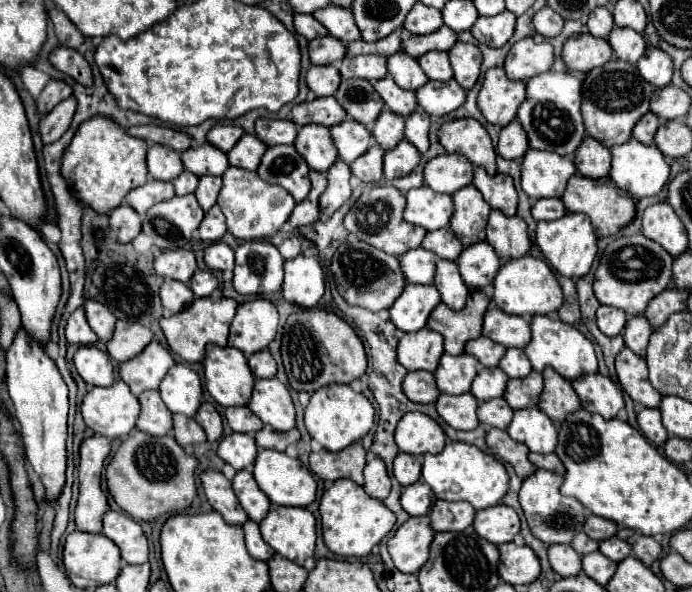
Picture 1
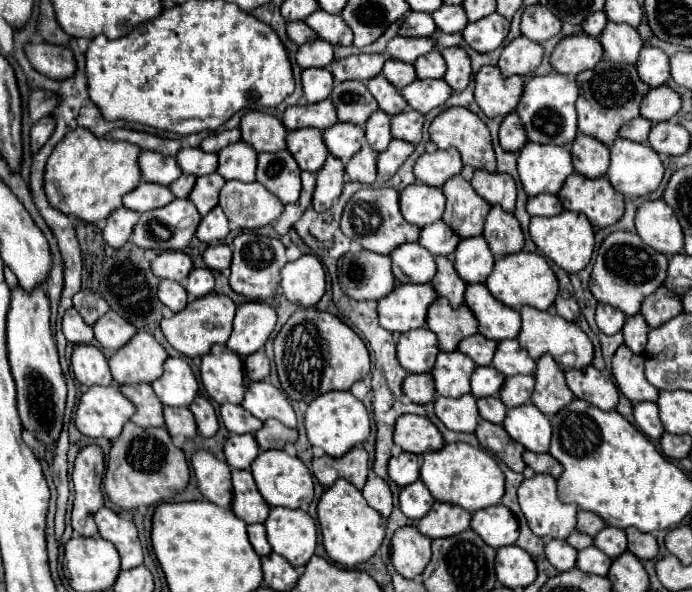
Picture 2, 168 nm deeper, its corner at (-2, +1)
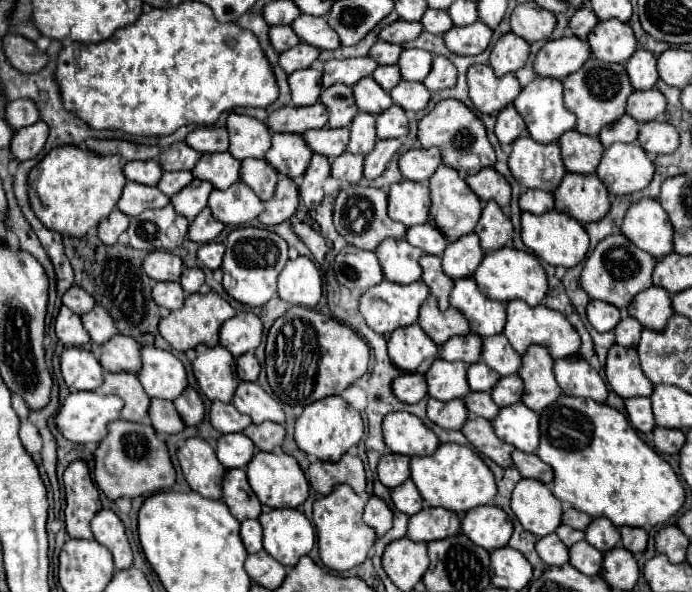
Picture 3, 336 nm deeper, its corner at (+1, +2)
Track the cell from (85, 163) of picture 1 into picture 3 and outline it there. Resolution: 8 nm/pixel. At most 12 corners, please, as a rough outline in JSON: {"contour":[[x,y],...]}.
{"contour":[[59,145],[29,173],[45,227],[83,237],[115,209],[119,153]]}

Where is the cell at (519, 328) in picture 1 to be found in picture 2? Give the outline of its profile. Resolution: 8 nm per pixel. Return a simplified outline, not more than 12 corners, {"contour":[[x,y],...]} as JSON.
{"contour":[[470,284],[464,304],[478,332],[516,339],[520,314],[500,304],[484,284]]}

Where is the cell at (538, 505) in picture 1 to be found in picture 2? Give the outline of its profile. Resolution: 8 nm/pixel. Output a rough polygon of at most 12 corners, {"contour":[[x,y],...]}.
{"contour":[[550,474],[526,478],[518,502],[530,530],[564,540],[576,530],[576,504],[556,496]]}

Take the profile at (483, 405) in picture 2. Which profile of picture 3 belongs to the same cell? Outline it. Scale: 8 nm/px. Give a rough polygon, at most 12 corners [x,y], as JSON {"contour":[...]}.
{"contour":[[469,393],[463,401],[473,415],[493,421],[499,405],[491,393]]}

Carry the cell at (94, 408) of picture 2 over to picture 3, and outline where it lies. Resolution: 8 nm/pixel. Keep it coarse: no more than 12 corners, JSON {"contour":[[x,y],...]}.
{"contour":[[69,389],[57,427],[73,443],[99,443],[121,417],[117,395]]}

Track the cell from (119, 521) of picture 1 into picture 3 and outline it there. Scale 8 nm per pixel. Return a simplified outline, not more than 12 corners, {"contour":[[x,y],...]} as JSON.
{"contour":[[111,509],[91,521],[95,539],[113,553],[117,569],[133,565],[125,525]]}

